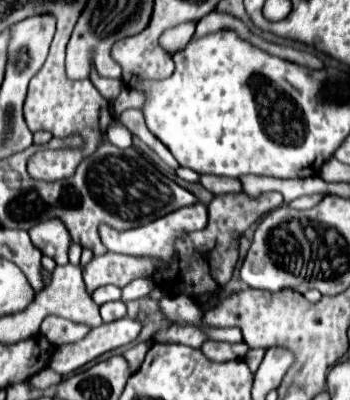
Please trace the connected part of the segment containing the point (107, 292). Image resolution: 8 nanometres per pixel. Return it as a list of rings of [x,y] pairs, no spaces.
[[[105,285],[105,287],[99,287],[91,297],[97,305],[109,303],[109,301],[119,301],[121,299],[121,289],[117,285]]]

